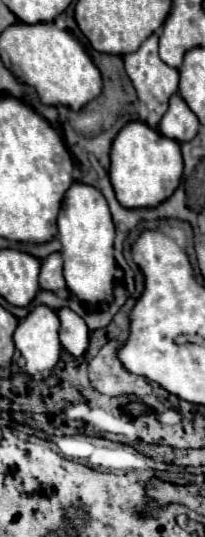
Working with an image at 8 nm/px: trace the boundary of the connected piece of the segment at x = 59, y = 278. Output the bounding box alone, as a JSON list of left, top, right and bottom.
[39,254,67,294]

